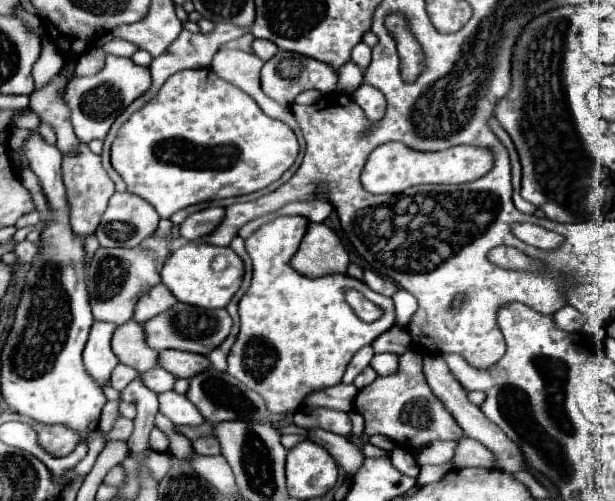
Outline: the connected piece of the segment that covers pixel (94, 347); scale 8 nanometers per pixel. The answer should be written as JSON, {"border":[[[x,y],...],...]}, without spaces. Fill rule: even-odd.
{"border":[[[94,322],[90,330],[90,338],[84,348],[84,368],[88,376],[100,386],[106,388],[110,384],[110,374],[118,366],[118,358],[110,348],[110,338],[116,324],[110,322]]]}

